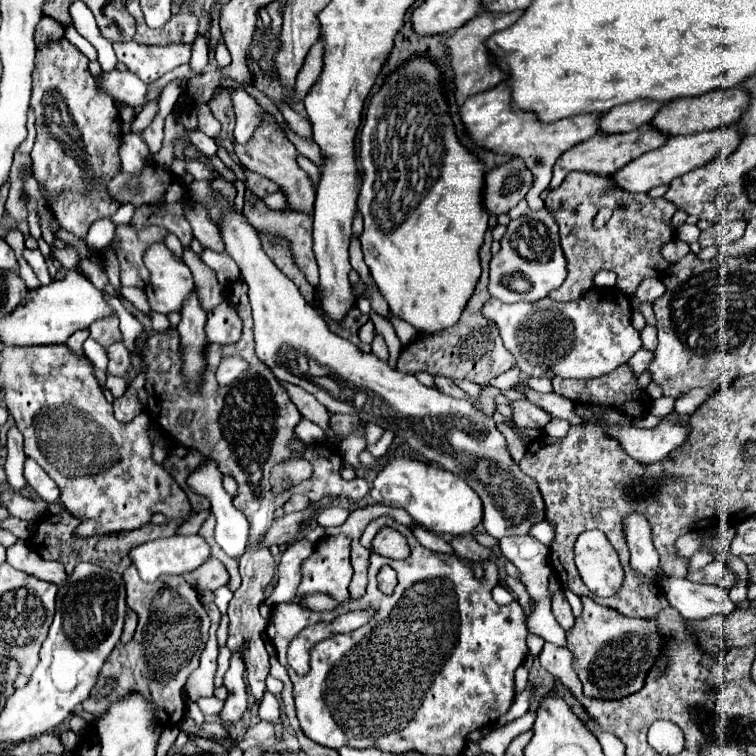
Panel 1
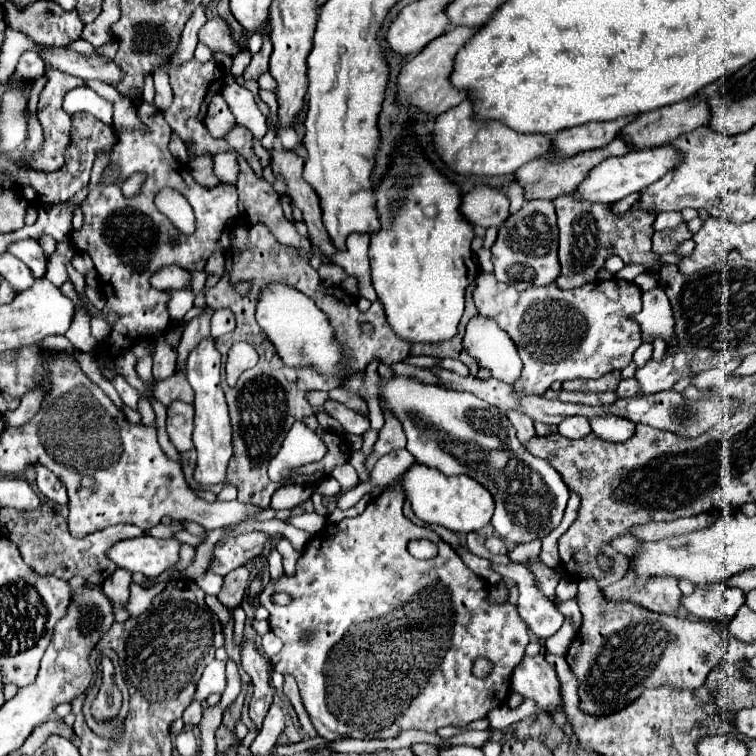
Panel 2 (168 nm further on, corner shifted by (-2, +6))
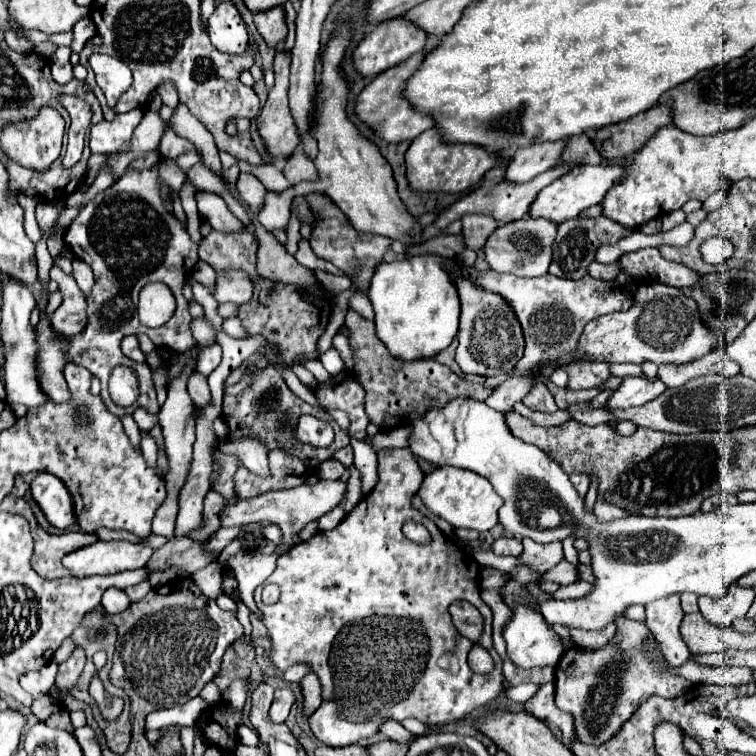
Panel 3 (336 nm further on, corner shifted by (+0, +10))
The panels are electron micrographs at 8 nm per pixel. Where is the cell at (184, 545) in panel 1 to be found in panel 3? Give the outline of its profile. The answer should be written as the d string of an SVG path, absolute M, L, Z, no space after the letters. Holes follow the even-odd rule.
M100 540L84 546L64 558L64 566L76 576L118 574L124 570L136 570L148 564L154 548L148 544L136 544L126 540Z

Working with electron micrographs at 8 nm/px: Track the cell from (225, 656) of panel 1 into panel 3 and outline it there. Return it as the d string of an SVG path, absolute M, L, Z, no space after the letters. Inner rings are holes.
M200 696L188 700L184 706L174 706L174 708L166 708L166 710L158 710L158 712L150 712L146 718L146 728L154 730L154 728L162 728L168 724L178 724L178 726L194 726L198 722L198 718L204 714L204 710L208 708L208 702L202 700Z

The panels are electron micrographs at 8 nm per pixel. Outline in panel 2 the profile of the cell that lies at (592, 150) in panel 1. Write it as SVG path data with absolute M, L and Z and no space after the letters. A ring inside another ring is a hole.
M616 138L616 140L612 140L610 144L606 144L606 146L598 148L598 150L590 150L590 152L584 152L584 154L576 154L576 156L566 158L566 160L556 162L556 164L550 164L550 162L544 162L544 160L540 162L540 160L536 158L536 160L532 160L532 162L520 166L520 168L514 172L514 182L524 188L524 198L526 198L526 202L530 202L530 200L556 200L558 196L572 192L572 190L586 178L586 174L588 174L594 166L598 166L602 160L606 160L606 158L610 158L610 156L622 156L622 154L626 154L626 152L628 152L628 144L626 144L622 138Z

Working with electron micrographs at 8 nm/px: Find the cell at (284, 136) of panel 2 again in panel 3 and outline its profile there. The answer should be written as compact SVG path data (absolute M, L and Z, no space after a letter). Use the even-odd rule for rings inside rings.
M302 146L296 148L294 154L286 158L286 166L282 174L288 178L290 184L298 184L302 180L314 180L316 178L316 166L314 162L304 154Z

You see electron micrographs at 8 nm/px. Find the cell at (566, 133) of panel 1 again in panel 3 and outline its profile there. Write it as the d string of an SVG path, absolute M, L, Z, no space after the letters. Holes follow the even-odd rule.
M434 126L430 130L426 130L424 134L416 136L406 152L406 166L408 166L408 182L414 190L418 192L464 192L468 188L474 188L480 178L500 166L508 162L502 154L498 152L488 152L484 146L474 146L474 144L450 144L444 140L442 132Z

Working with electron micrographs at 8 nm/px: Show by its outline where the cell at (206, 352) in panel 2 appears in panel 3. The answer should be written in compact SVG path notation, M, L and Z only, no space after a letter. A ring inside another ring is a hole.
M212 344L212 346L206 346L198 352L198 360L196 360L196 372L202 374L202 376L210 376L212 370L220 364L220 358L222 358L222 348L218 344Z

